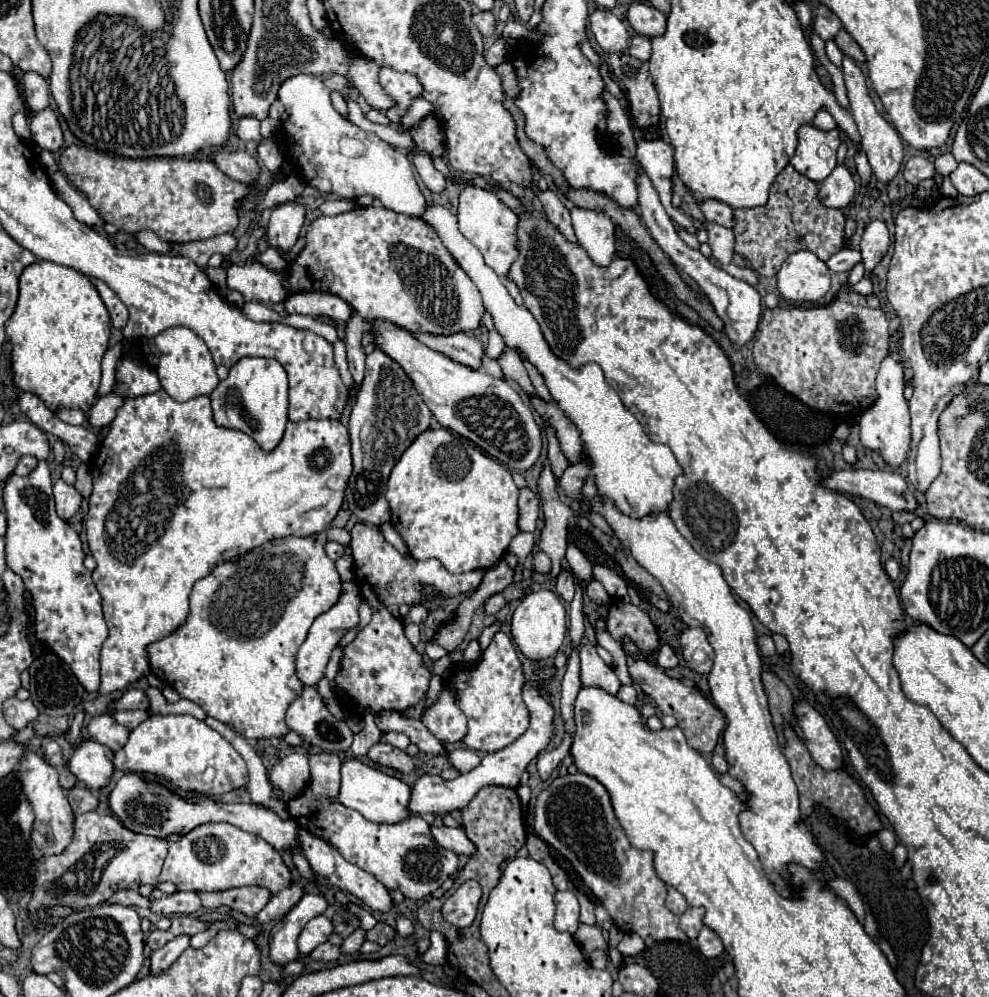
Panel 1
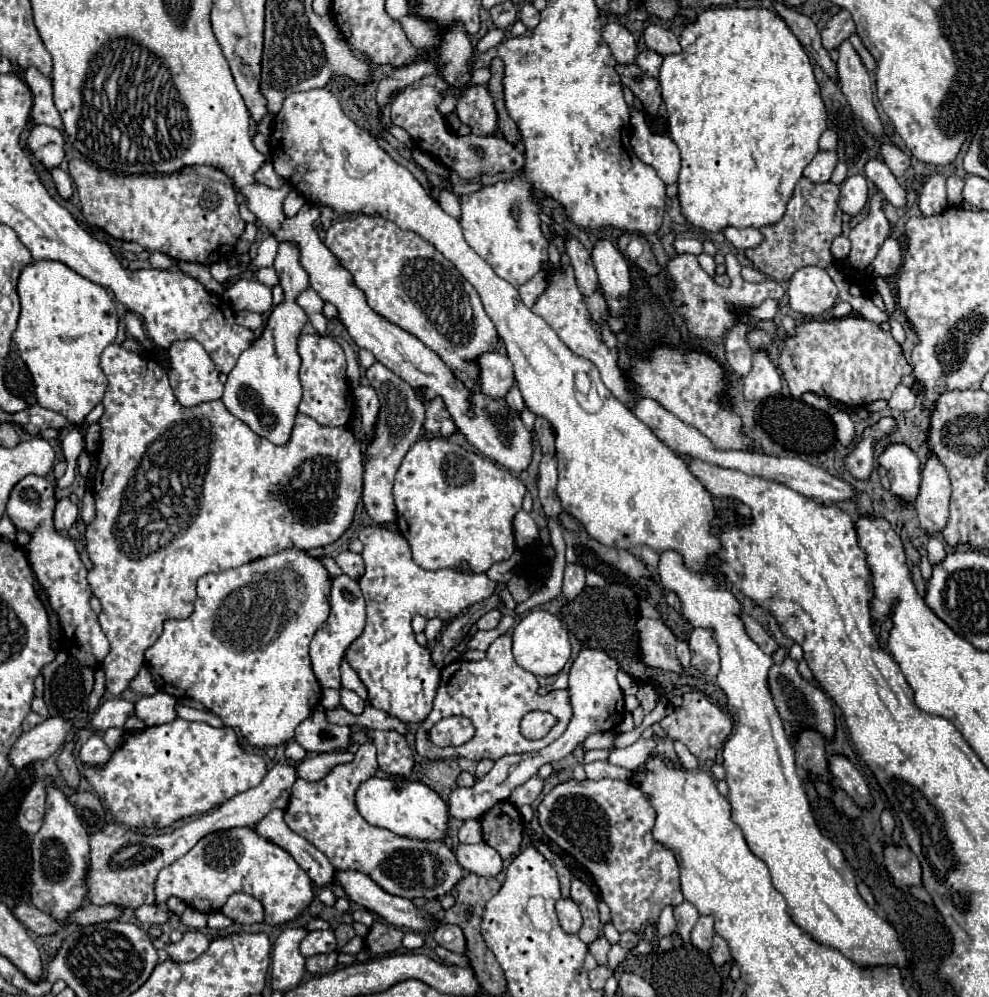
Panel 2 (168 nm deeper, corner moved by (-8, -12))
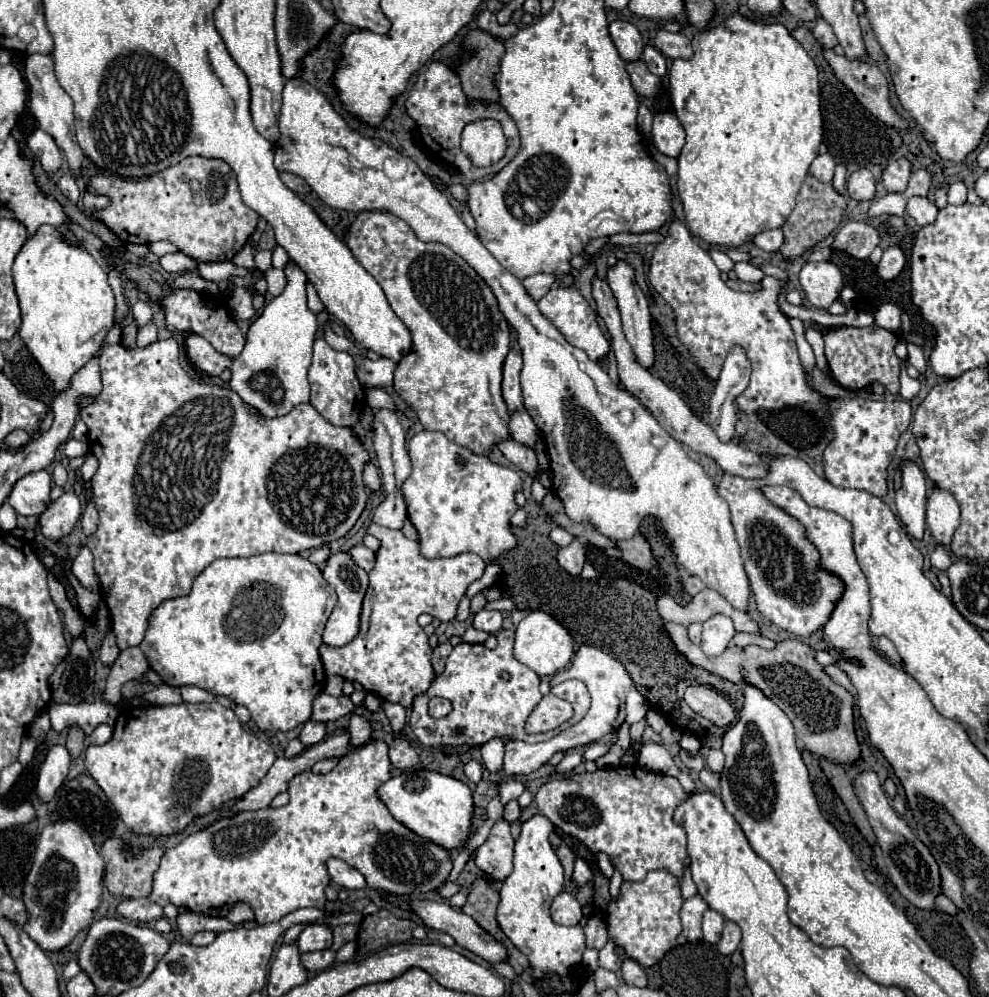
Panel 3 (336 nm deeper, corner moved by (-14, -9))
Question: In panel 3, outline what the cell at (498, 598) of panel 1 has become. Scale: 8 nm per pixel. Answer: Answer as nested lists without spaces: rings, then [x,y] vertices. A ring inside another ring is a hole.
[[[483,609],[475,615],[473,619],[473,627],[475,629],[481,629],[481,631],[487,631],[491,635],[495,635],[499,629],[501,629],[501,623],[503,623],[503,615],[501,611],[489,611],[489,609]]]

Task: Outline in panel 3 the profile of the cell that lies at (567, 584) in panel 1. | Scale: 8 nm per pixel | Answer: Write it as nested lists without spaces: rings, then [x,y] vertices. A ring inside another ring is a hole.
[[[573,539],[571,545],[559,549],[557,561],[559,561],[559,565],[561,565],[569,575],[577,577],[577,575],[581,575],[581,571],[583,571],[585,565],[585,547],[583,547],[577,539]]]

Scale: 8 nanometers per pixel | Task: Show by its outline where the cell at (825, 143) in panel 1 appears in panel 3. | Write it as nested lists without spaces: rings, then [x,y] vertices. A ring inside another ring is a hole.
[[[831,153],[817,155],[815,161],[811,163],[811,169],[809,169],[809,173],[811,173],[815,179],[823,181],[823,183],[831,183],[833,171],[835,171],[835,159],[833,159]]]

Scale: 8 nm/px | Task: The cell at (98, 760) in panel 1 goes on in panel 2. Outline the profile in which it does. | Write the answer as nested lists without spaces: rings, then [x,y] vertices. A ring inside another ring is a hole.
[[[93,734],[81,748],[79,758],[87,764],[105,764],[111,756],[111,750],[107,748],[107,744],[103,742],[101,734]]]

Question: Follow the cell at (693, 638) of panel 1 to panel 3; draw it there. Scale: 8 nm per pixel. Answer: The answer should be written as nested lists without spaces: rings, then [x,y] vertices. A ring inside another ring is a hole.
[[[713,615],[703,623],[703,637],[701,637],[701,649],[705,655],[721,655],[729,643],[733,641],[735,629],[733,621],[725,615]]]

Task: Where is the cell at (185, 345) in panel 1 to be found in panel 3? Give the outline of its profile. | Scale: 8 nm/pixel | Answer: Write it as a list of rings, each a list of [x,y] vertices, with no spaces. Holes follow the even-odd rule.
[[[187,335],[185,339],[185,349],[187,349],[187,357],[189,361],[203,373],[217,377],[221,375],[223,369],[231,367],[231,359],[221,355],[219,351],[213,349],[213,345],[209,341],[205,341],[201,335]]]

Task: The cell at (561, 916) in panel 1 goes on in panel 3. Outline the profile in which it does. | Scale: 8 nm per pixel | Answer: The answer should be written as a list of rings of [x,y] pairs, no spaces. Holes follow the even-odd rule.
[[[559,893],[555,899],[553,899],[553,905],[551,905],[551,917],[555,923],[559,925],[577,925],[583,917],[583,911],[581,911],[581,903],[577,901],[577,897],[573,893]]]

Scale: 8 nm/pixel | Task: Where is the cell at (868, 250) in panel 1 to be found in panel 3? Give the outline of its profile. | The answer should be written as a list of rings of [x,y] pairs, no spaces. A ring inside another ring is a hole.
[[[893,245],[893,247],[885,249],[885,253],[877,265],[877,273],[881,275],[881,279],[891,281],[903,271],[903,267],[905,267],[905,255],[899,245]]]

